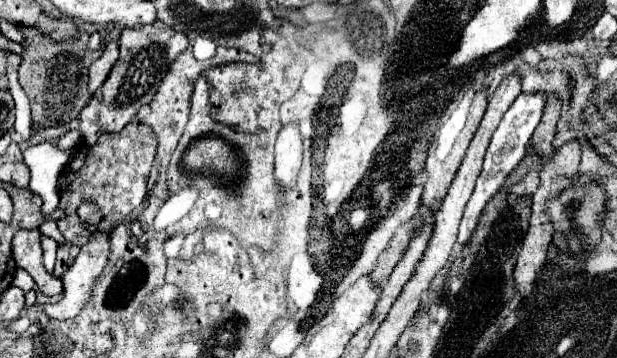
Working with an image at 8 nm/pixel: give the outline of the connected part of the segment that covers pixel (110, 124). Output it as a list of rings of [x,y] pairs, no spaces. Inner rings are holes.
[[[157,20],[155,24],[147,24],[143,28],[125,28],[119,38],[119,48],[121,48],[121,56],[117,64],[113,66],[107,82],[99,88],[97,98],[89,100],[89,104],[83,108],[79,118],[71,120],[65,128],[55,126],[55,128],[41,128],[33,132],[27,140],[17,142],[21,150],[45,140],[57,140],[59,136],[63,136],[65,132],[73,128],[83,132],[83,140],[89,148],[93,148],[101,132],[121,132],[131,120],[135,120],[141,106],[153,100],[163,76],[169,70],[169,64],[187,48],[187,36],[181,32],[175,32],[173,28]]]

